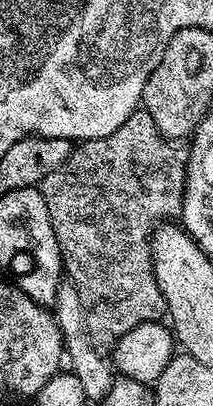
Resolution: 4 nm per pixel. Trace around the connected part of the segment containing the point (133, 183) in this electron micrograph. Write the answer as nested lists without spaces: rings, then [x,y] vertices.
[[[138,111],[124,121],[123,127],[111,131],[111,135],[80,142],[73,154],[41,181],[39,188],[59,243],[63,273],[78,289],[87,328],[97,350],[112,350],[133,327],[161,321],[166,316],[163,291],[159,291],[153,270],[151,242],[153,230],[181,212],[188,162],[186,146],[164,137],[159,127],[155,127],[155,119],[149,113]]]

